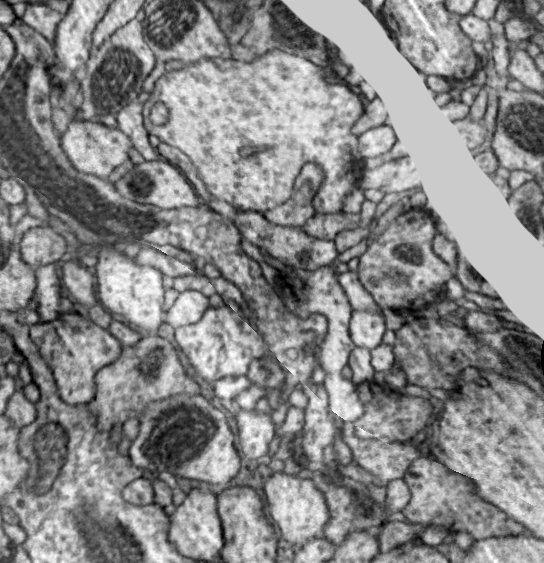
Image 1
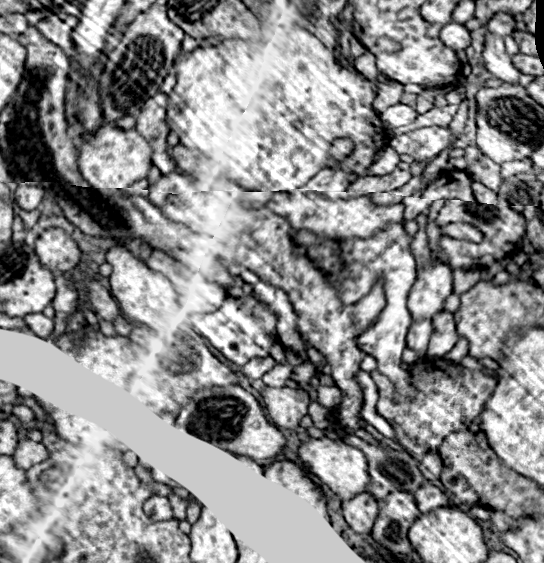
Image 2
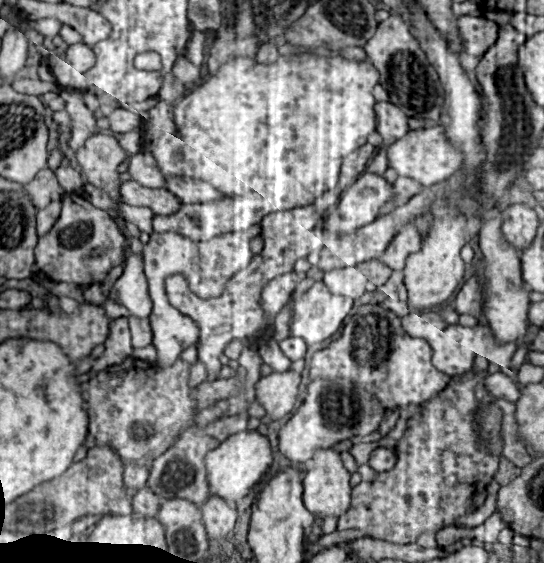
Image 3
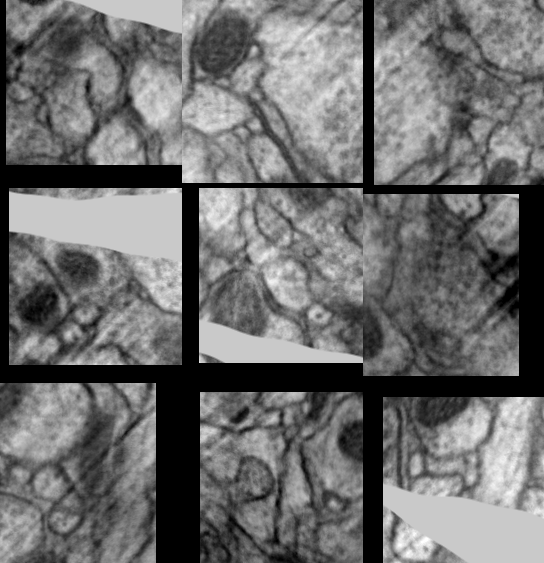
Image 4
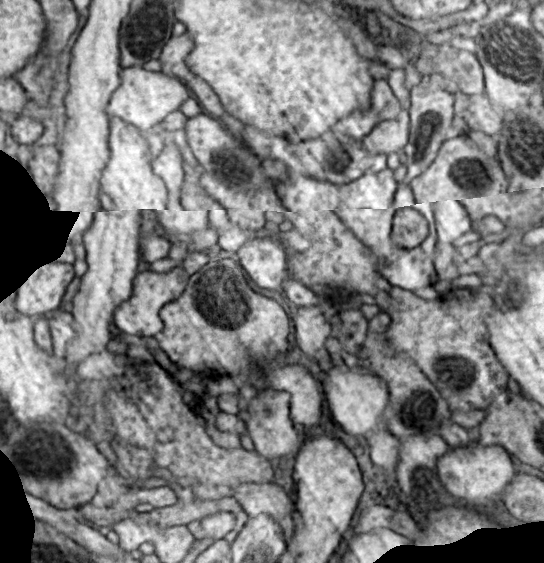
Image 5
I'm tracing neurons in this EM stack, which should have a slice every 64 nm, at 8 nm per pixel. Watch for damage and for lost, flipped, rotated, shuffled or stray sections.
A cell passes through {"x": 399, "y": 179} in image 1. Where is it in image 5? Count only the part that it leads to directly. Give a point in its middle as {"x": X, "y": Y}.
{"x": 431, "y": 111}

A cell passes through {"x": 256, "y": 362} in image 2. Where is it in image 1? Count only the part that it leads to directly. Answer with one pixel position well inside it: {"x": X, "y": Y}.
{"x": 229, "y": 389}

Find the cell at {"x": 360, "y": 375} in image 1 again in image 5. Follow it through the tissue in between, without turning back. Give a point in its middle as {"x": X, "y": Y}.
{"x": 443, "y": 257}

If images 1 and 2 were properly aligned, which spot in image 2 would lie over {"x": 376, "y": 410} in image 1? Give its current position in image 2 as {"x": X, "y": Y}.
{"x": 436, "y": 393}

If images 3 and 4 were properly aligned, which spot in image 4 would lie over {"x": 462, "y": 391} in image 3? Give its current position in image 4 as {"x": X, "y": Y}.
{"x": 452, "y": 236}

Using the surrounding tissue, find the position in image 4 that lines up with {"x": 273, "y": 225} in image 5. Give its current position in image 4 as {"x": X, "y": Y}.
{"x": 299, "y": 248}

